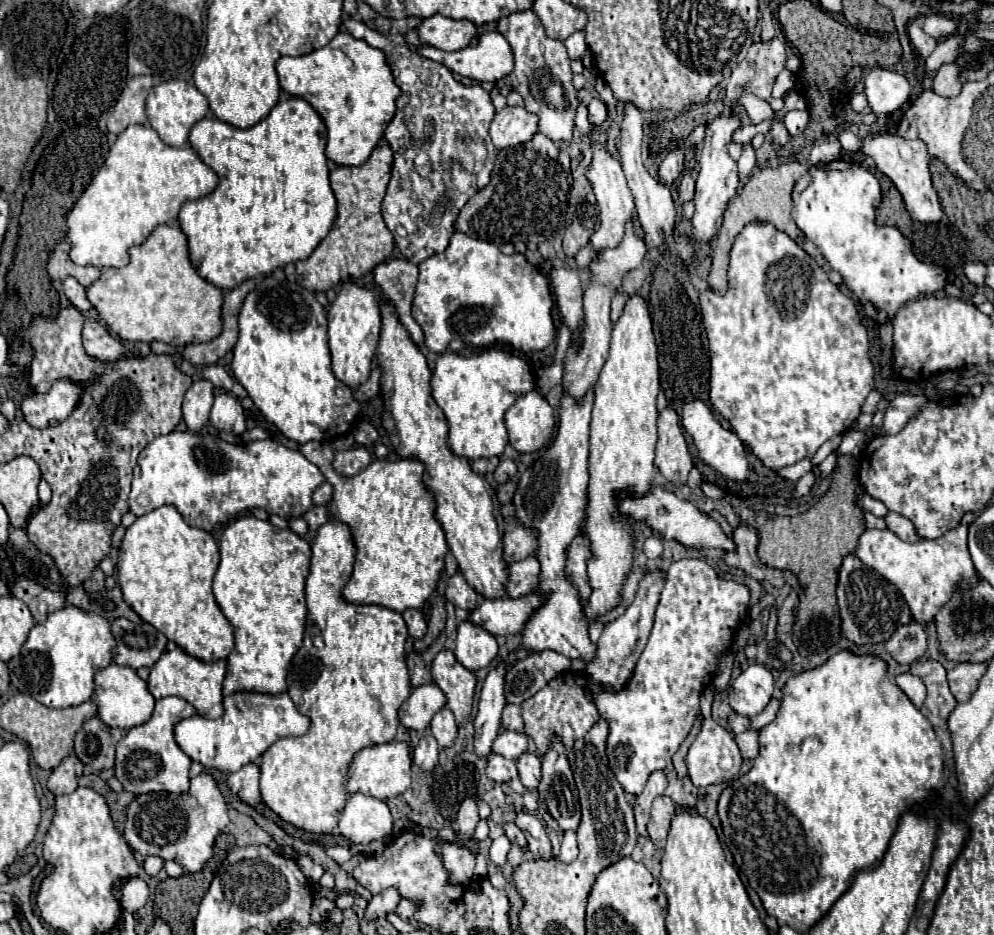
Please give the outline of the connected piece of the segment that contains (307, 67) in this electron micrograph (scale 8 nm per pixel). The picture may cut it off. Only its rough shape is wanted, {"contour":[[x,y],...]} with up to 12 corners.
{"contour":[[339,31],[277,61],[327,125],[325,155],[363,165],[395,115],[383,51]]}

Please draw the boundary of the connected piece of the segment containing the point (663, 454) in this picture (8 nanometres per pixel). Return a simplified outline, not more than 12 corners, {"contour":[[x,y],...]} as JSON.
{"contour":[[659,413],[655,465],[675,485],[687,483],[693,461],[679,415]]}

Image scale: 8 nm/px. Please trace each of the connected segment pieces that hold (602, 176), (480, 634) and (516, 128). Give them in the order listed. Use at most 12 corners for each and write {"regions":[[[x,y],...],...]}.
{"regions":[[[581,101],[575,127],[597,143],[587,179],[599,205],[593,251],[615,249],[633,221],[645,239],[621,163]],[[469,621],[459,623],[455,657],[469,671],[497,655],[495,637]],[[523,107],[495,113],[489,135],[501,151],[529,141],[537,117]]]}

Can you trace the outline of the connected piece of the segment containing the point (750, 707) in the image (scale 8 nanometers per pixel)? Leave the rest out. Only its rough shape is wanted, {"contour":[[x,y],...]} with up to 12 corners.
{"contour":[[753,663],[731,683],[729,705],[753,717],[773,695],[773,675]]}

